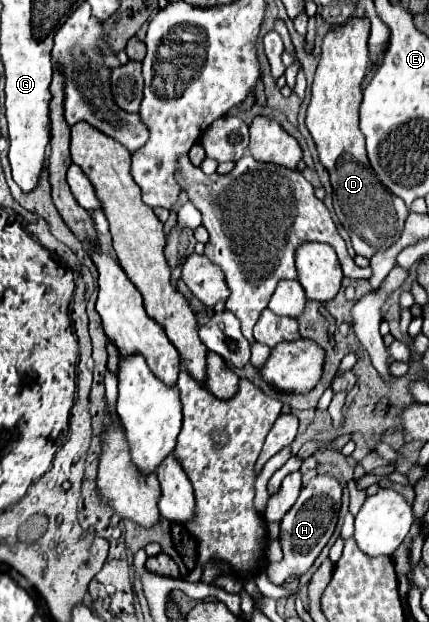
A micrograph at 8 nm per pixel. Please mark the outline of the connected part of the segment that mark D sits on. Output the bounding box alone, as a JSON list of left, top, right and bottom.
[305,16,409,258]

